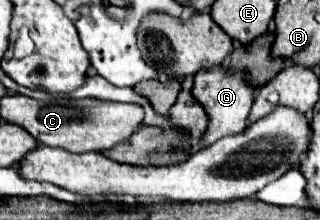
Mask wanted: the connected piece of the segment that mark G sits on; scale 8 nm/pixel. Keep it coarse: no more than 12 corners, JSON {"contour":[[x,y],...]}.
{"contour":[[198,71],[192,95],[206,109],[200,147],[246,129],[254,89],[242,73]]}

